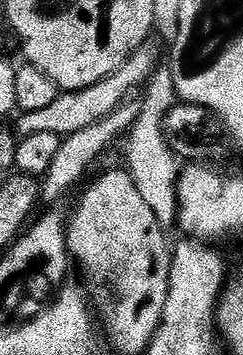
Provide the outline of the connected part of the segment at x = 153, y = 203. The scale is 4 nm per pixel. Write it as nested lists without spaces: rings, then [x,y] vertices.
[[[156,67],[154,74],[147,79],[142,89],[137,122],[125,137],[125,145],[127,144],[125,170],[133,178],[133,186],[137,186],[137,191],[141,193],[142,200],[148,204],[149,210],[157,214],[157,222],[161,222],[164,230],[171,230],[171,227],[174,229],[179,218],[177,186],[181,164],[175,151],[163,136],[163,123],[167,111],[175,107],[176,103],[175,83],[170,67]]]

